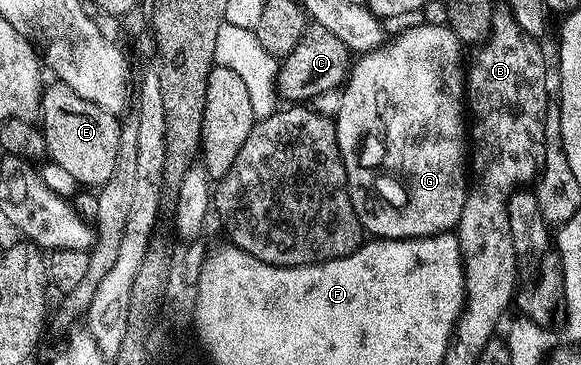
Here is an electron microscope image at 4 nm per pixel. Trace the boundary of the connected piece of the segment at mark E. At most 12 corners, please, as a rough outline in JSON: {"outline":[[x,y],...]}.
{"outline":[[68,85],[44,88],[46,156],[80,186],[117,167],[116,114]]}

